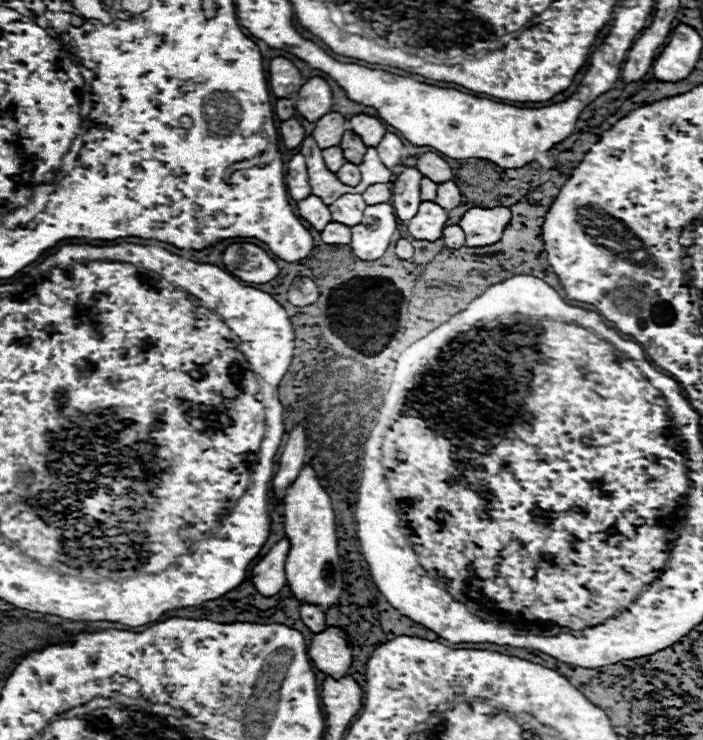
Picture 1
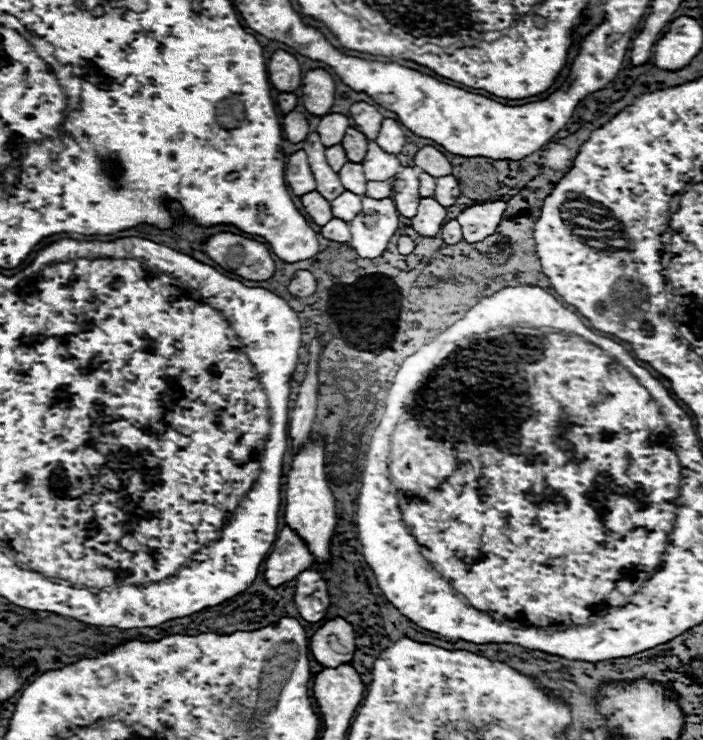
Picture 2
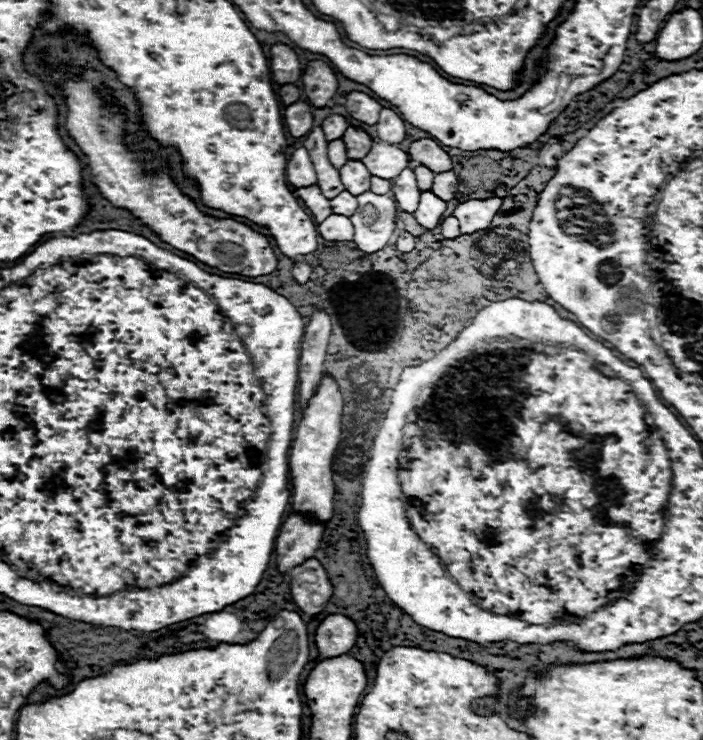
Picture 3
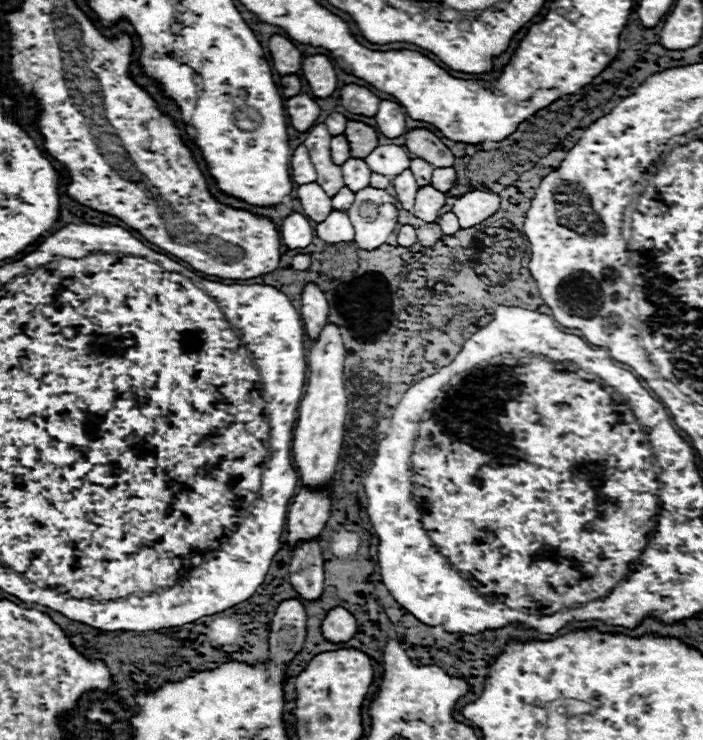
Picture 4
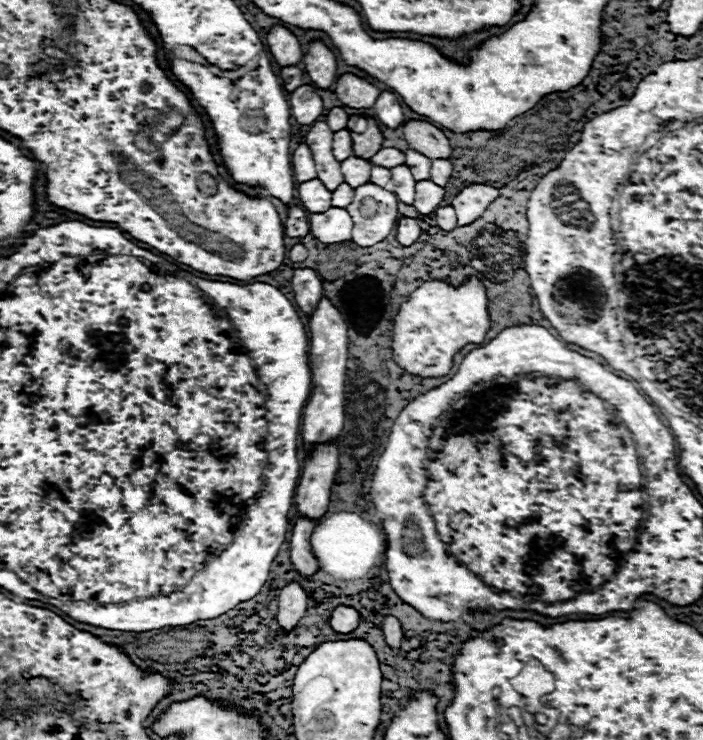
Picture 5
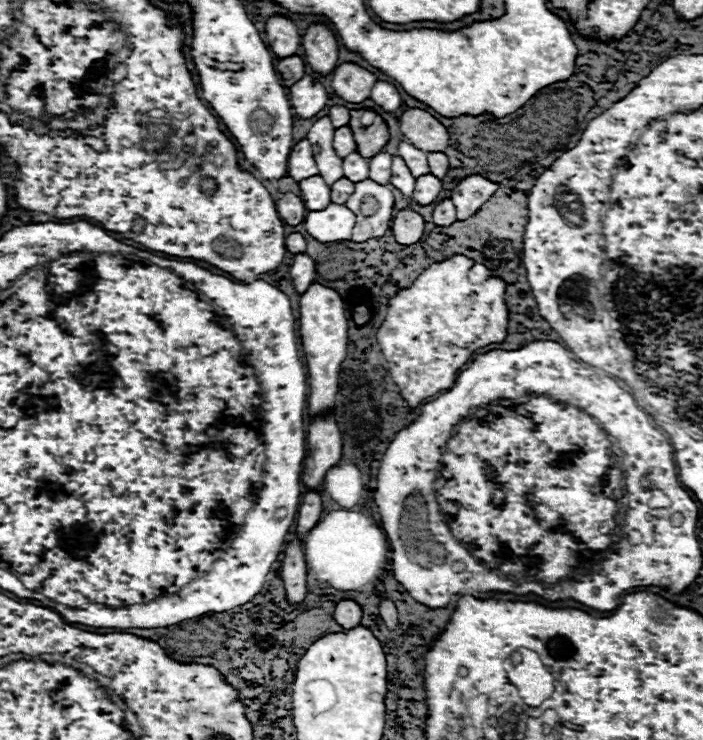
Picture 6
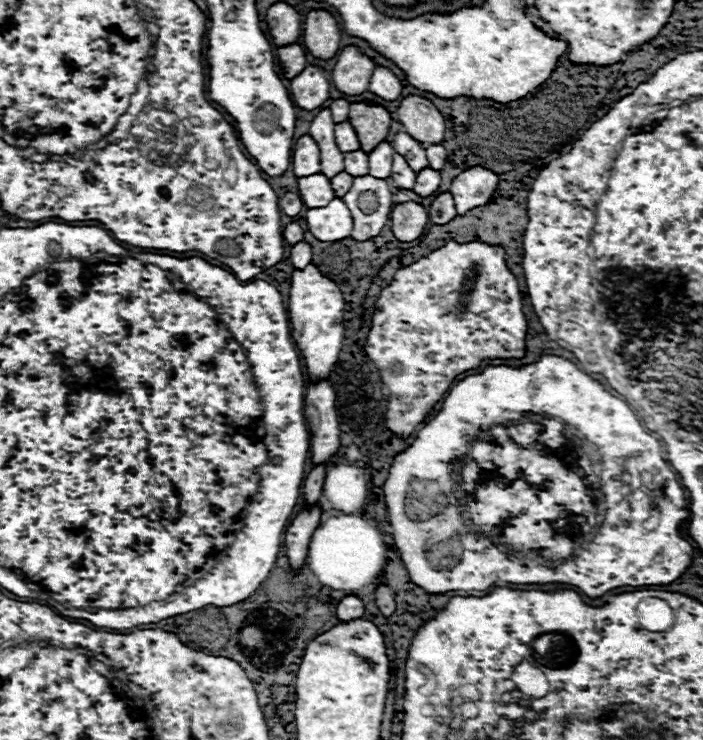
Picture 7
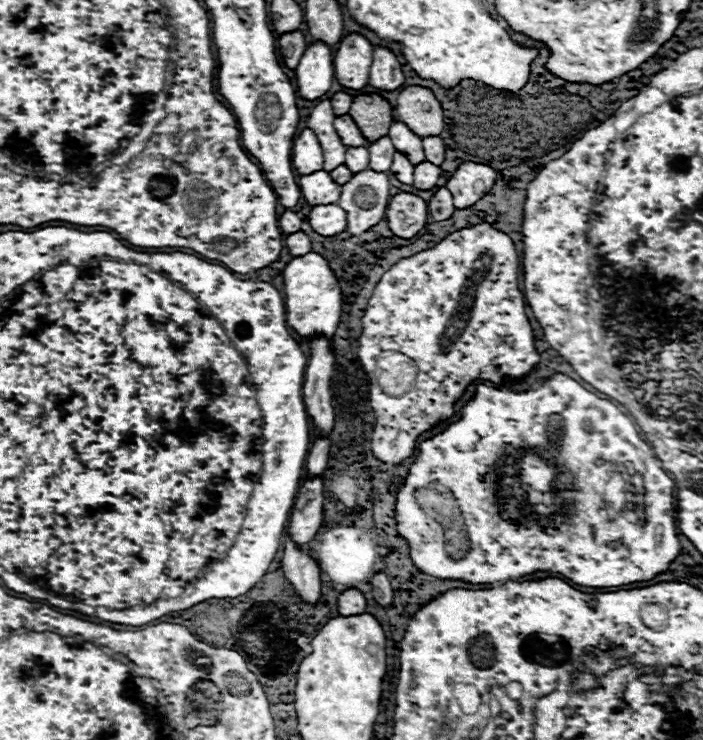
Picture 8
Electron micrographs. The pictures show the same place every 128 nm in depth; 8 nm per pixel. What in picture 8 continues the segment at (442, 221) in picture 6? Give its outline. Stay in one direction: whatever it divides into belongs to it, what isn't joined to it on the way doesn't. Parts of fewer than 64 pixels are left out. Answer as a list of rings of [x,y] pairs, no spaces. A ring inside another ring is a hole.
[[[446,186],[438,188],[438,192],[428,200],[428,212],[434,220],[448,220],[448,216],[452,216],[454,212],[454,204],[452,204],[452,194]]]

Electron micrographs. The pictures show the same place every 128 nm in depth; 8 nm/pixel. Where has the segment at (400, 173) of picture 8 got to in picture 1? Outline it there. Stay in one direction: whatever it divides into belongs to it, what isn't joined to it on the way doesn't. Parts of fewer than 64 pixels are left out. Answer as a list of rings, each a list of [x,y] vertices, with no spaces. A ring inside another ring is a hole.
[[[404,168],[402,174],[396,176],[392,184],[390,204],[400,220],[410,220],[416,216],[420,206],[420,180],[422,174],[416,168]]]

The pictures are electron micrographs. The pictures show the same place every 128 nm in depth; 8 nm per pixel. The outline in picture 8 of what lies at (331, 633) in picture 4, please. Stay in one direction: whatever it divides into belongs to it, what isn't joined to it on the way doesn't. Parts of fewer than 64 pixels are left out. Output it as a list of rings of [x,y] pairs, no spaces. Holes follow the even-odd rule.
[[[348,588],[338,598],[338,612],[342,616],[362,614],[366,610],[366,598],[358,588]]]

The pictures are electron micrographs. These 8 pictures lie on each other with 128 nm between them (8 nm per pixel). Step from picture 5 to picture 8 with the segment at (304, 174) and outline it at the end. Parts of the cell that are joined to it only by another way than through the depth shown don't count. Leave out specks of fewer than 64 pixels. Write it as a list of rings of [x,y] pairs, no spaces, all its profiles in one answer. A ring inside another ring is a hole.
[[[304,128],[292,146],[292,164],[298,174],[322,170],[324,156],[316,134],[310,128]]]

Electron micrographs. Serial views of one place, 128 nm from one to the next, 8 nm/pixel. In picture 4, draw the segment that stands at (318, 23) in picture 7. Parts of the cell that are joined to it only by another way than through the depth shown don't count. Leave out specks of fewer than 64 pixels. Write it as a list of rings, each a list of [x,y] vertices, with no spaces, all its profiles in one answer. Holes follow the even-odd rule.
[[[314,54],[302,62],[302,76],[306,78],[312,96],[328,98],[336,90],[336,70],[328,56]]]

